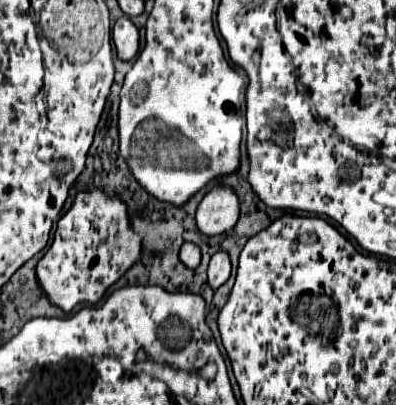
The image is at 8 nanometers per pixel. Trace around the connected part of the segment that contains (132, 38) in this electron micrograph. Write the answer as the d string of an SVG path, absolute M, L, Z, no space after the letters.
M120 18L116 20L114 28L112 28L112 40L118 52L120 60L132 60L138 52L138 30L136 26L130 22L130 18Z

